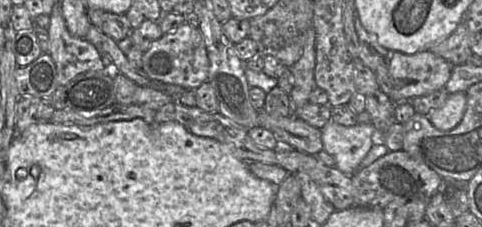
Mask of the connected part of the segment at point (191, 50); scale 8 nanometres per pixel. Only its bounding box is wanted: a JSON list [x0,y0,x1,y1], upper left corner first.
[141,22,209,90]

